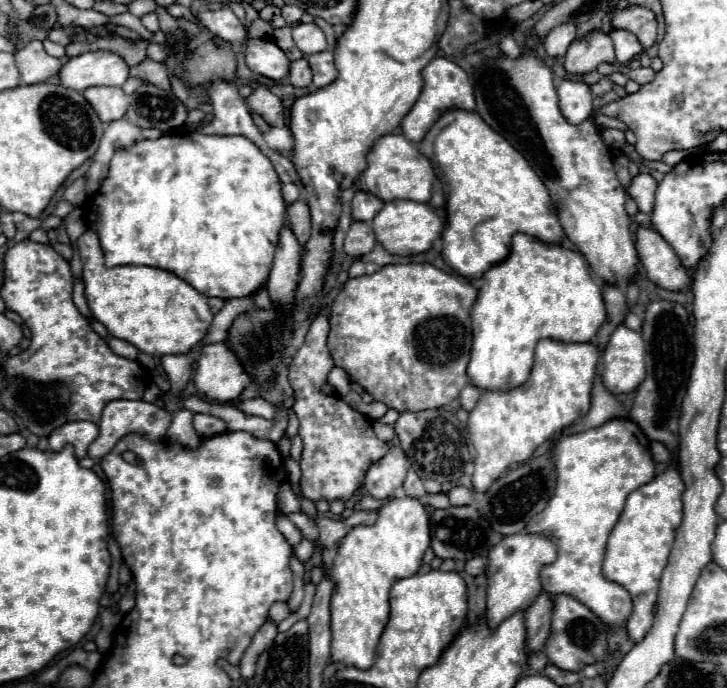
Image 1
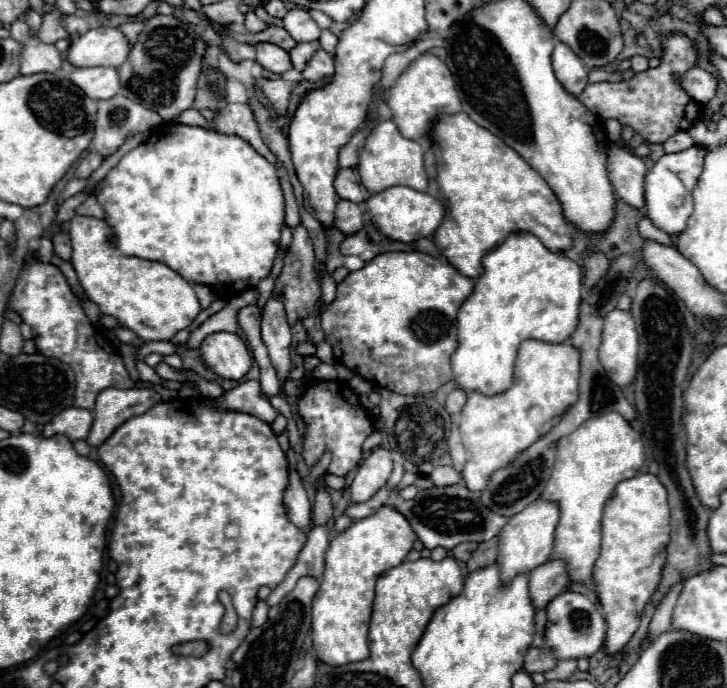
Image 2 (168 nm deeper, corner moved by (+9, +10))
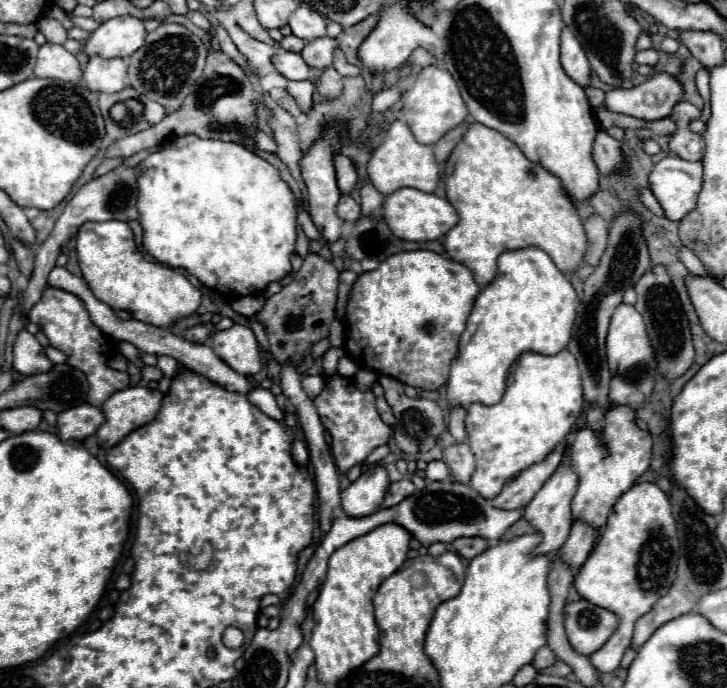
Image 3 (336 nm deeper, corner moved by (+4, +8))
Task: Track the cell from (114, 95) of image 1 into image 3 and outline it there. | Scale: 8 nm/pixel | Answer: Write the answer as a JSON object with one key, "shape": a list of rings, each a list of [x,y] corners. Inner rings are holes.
{"shape":[[[90,57],[82,73],[86,87],[94,93],[116,93],[126,87],[126,61]]]}

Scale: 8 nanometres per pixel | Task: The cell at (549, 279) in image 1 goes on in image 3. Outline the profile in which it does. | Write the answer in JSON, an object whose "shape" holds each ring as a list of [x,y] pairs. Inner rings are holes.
{"shape":[[[538,247],[504,251],[498,257],[498,275],[486,285],[466,321],[458,357],[452,361],[446,385],[450,405],[492,405],[504,397],[508,367],[524,351],[556,355],[566,349],[576,317],[578,295],[570,279]]]}

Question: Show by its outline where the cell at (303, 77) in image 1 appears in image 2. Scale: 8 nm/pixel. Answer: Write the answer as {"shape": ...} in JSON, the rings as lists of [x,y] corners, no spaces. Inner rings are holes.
{"shape":[[[311,41],[311,43],[297,43],[295,49],[289,51],[291,55],[291,61],[293,61],[293,67],[303,71],[307,61],[313,57],[313,53],[319,51],[319,41]]]}

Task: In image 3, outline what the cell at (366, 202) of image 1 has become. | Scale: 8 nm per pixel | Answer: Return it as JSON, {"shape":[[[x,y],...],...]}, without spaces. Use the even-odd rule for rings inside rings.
{"shape":[[[338,153],[334,157],[334,167],[336,167],[336,181],[338,181],[338,189],[342,193],[350,193],[356,189],[358,183],[358,175],[356,169],[352,165],[352,161],[348,157],[344,157],[342,153]]]}

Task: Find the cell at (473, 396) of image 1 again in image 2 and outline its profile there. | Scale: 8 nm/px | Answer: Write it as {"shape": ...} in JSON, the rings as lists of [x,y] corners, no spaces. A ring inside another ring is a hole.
{"shape":[[[453,389],[449,395],[447,395],[447,401],[445,401],[445,409],[449,415],[457,415],[461,413],[463,405],[465,405],[465,399],[467,399],[467,393],[463,389]]]}

